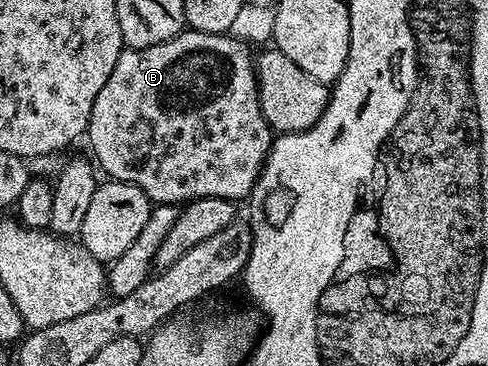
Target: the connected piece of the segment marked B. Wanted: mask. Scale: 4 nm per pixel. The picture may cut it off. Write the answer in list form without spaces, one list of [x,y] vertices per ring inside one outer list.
[[[183,29],[176,37],[172,37],[168,41],[164,41],[160,45],[152,45],[151,47],[145,47],[139,51],[133,49],[123,50],[122,55],[116,61],[116,69],[112,69],[112,77],[108,77],[108,81],[104,81],[104,89],[100,89],[99,95],[96,97],[96,105],[92,105],[92,113],[90,114],[90,125],[88,128],[88,140],[90,139],[90,147],[94,150],[93,158],[96,160],[97,166],[102,167],[107,171],[111,180],[120,183],[131,183],[136,185],[147,195],[151,204],[157,205],[159,203],[173,203],[175,205],[185,205],[192,199],[207,199],[208,197],[220,197],[221,199],[229,199],[231,201],[239,201],[251,194],[254,189],[254,182],[258,179],[258,174],[262,172],[262,167],[266,163],[266,155],[270,151],[270,144],[272,142],[272,132],[268,121],[262,116],[262,110],[260,109],[260,101],[258,100],[258,80],[256,78],[256,59],[252,54],[250,56],[251,48],[247,46],[245,42],[239,39],[234,39],[229,33],[223,33],[221,35],[213,35],[212,33],[204,33],[203,31],[196,31],[193,29]]]

